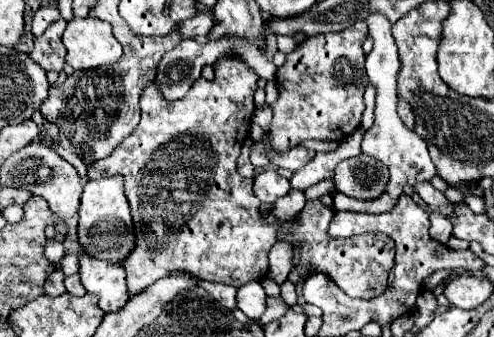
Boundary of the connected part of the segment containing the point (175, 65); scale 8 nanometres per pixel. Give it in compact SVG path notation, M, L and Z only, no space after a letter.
M223 37L219 41L207 41L205 45L193 41L193 39L187 39L187 41L181 41L175 49L171 49L169 53L163 55L163 59L159 61L159 67L157 67L157 75L153 79L153 83L159 87L161 95L167 99L167 101L177 101L181 97L187 95L191 83L195 79L199 79L199 73L205 65L215 65L217 59L225 57L225 55L237 55L241 57L247 65L251 65L251 69L255 69L255 73L259 77L271 77L275 81L275 73L277 69L265 69L265 55L261 53L259 45L257 43L249 43L249 41L243 41L243 39L237 39L237 37Z

